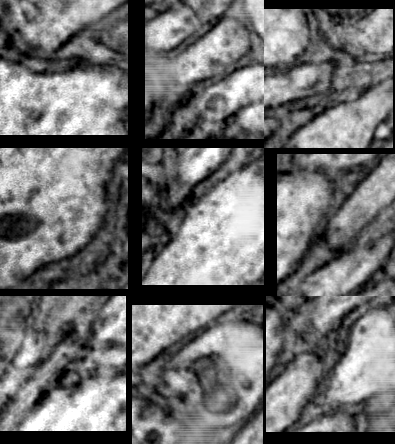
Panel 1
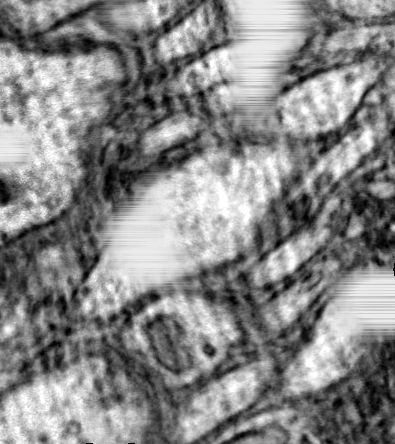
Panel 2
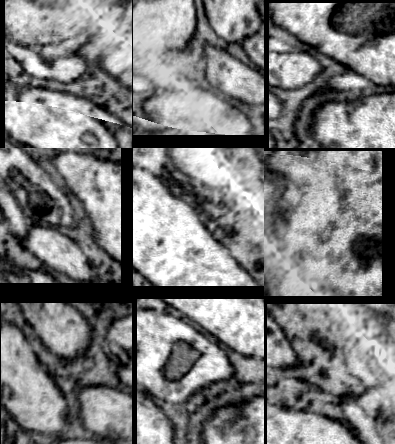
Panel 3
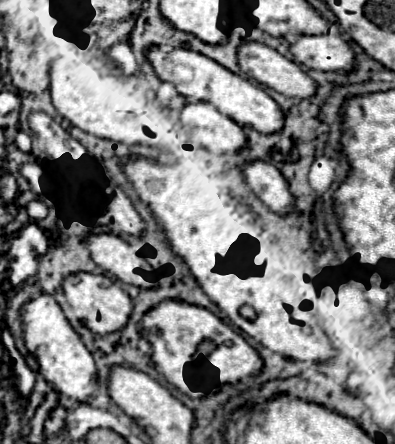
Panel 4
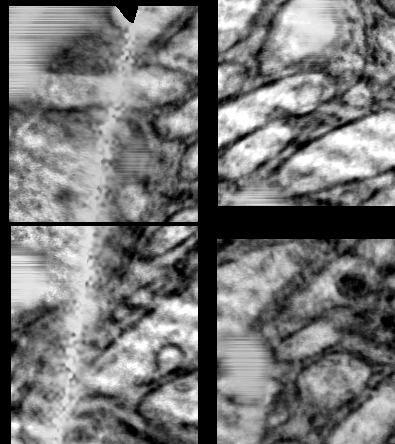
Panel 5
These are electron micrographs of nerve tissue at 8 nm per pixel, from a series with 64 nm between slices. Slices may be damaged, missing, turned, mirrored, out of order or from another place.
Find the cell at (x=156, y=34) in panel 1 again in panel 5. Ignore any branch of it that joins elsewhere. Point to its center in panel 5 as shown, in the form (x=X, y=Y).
(x=156, y=86)

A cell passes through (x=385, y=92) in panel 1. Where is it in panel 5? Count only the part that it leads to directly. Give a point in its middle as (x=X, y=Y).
(x=375, y=144)

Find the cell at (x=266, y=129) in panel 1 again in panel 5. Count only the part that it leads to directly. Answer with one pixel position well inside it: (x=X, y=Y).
(x=241, y=158)

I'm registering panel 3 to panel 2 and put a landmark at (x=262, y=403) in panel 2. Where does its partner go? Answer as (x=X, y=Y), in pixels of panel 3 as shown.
(x=74, y=429)

